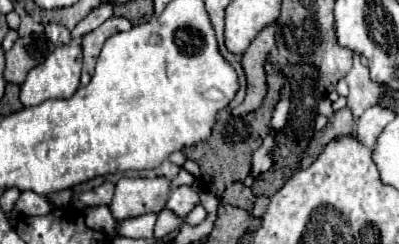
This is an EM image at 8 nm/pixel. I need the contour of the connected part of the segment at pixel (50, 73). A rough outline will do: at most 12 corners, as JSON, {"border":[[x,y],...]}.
{"border":[[81,44],[57,46],[21,84],[23,106],[71,98]]}

